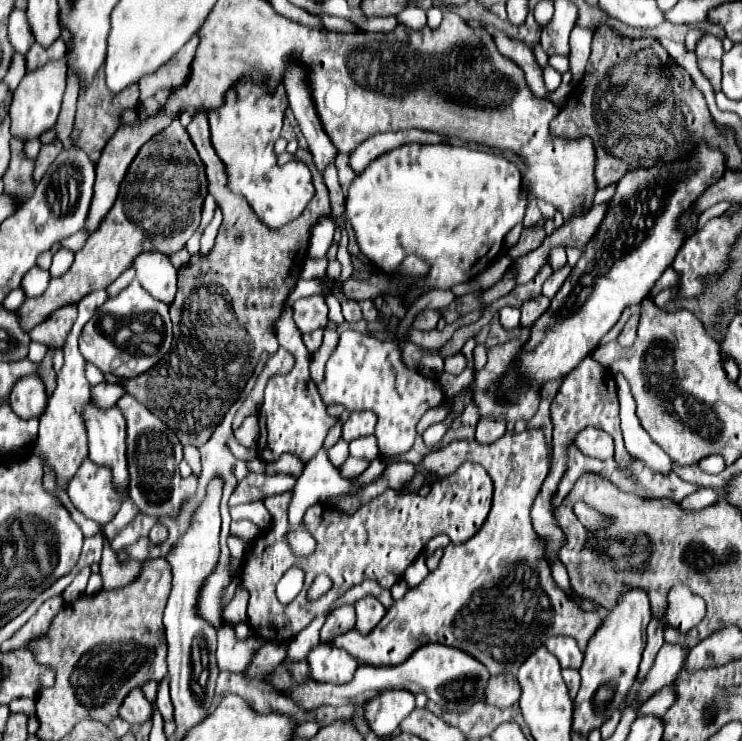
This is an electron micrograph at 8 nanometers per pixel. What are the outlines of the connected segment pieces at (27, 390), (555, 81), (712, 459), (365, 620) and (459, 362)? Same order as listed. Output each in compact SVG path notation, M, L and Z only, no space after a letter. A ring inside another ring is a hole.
M37 376L21 378L9 394L9 404L13 412L25 420L39 418L47 408L47 400L49 396L47 396L45 384Z
M551 66L543 68L543 78L545 78L545 88L547 88L547 92L557 90L559 84L561 84L561 74L559 74L557 70L553 70Z
M707 456L705 460L699 460L699 468L707 474L719 474L725 468L725 462L721 460L721 456Z
M365 596L365 598L357 600L355 602L355 610L357 610L357 624L355 624L355 628L359 632L363 632L363 634L371 632L381 622L381 618L387 612L383 608L383 604L375 596Z
M463 352L445 358L445 372L449 372L449 374L461 374L465 368L467 368L467 358L463 356Z

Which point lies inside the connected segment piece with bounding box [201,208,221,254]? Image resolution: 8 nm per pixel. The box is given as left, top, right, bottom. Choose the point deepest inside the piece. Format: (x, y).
(210, 232)

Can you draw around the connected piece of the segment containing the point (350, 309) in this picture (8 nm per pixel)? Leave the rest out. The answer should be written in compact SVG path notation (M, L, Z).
M347 300L347 302L343 302L341 306L343 306L343 316L345 316L347 322L359 322L359 320L363 320L363 312L361 312L359 302Z

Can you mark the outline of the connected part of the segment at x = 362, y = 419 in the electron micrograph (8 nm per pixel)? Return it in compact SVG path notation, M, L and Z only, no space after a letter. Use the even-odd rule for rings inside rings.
M361 410L361 412L351 412L347 422L343 424L343 438L347 442L361 438L361 436L369 436L373 434L373 428L377 424L377 418L373 416L373 412L369 410Z

